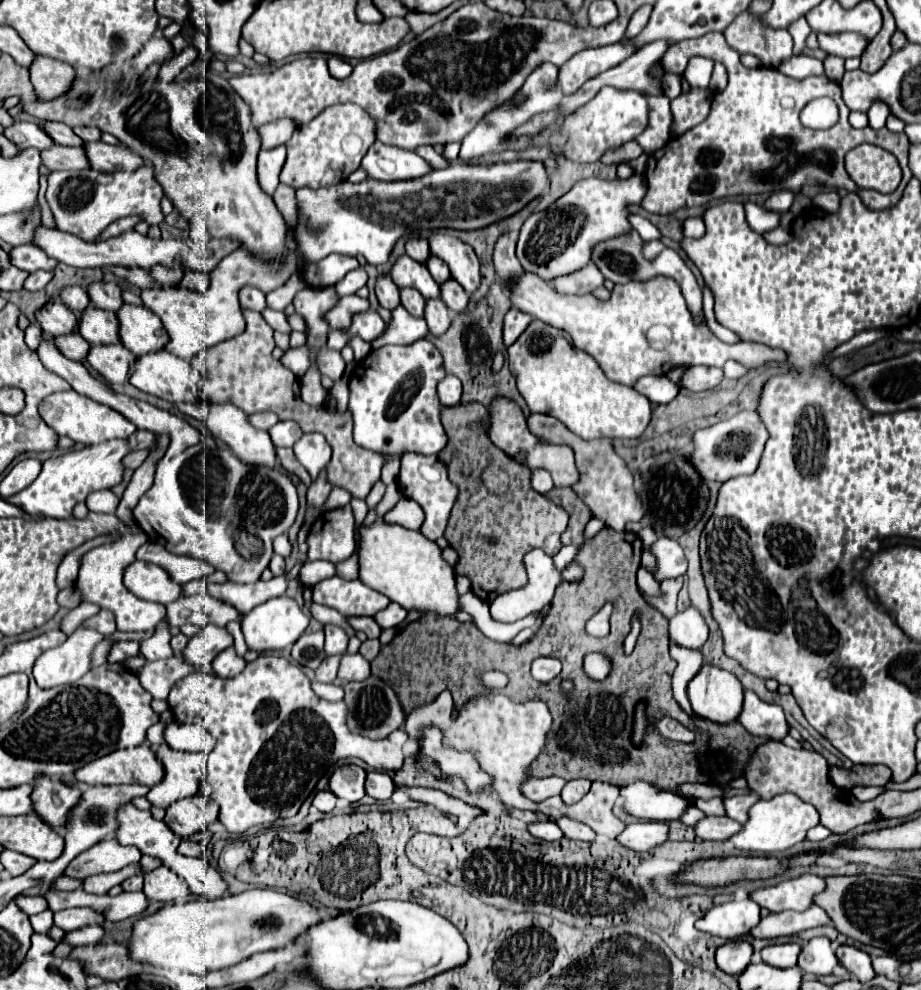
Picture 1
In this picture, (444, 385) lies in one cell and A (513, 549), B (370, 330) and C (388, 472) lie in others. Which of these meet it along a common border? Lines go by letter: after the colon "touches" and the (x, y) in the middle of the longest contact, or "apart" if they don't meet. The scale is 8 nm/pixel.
A: touches (452, 405)
B: apart
C: touches (436, 389)

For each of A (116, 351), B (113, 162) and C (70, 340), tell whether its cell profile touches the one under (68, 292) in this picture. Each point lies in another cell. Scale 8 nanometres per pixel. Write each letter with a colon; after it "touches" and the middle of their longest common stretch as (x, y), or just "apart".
A: apart
B: apart
C: apart

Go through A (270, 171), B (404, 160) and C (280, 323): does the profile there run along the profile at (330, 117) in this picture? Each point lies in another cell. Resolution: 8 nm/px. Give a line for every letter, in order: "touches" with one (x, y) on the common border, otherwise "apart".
A: touches (283, 164)
B: touches (366, 153)
C: apart

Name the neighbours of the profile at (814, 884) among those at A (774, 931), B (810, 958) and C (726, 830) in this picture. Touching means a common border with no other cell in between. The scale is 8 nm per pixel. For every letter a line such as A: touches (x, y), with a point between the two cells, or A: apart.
A: touches (792, 909)
B: apart
C: apart

